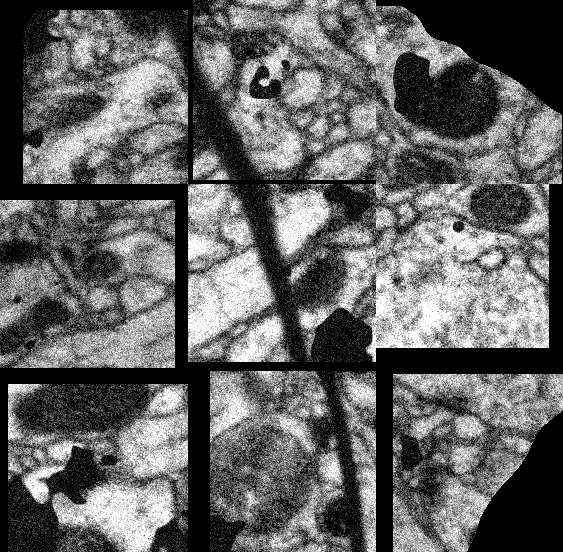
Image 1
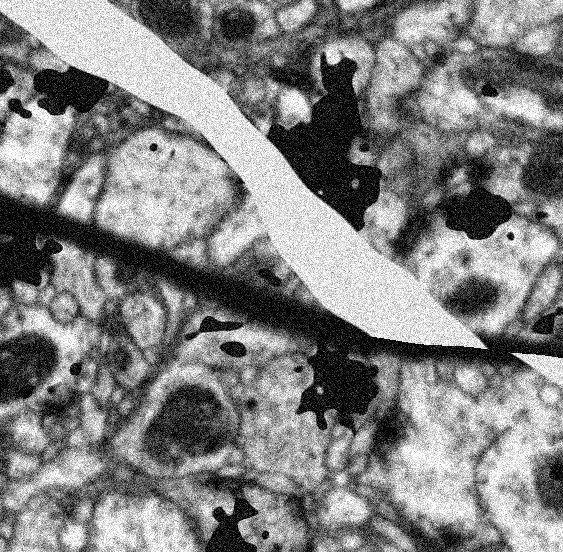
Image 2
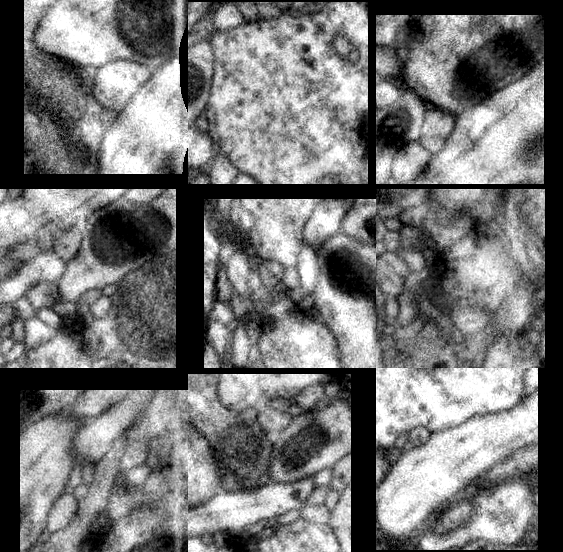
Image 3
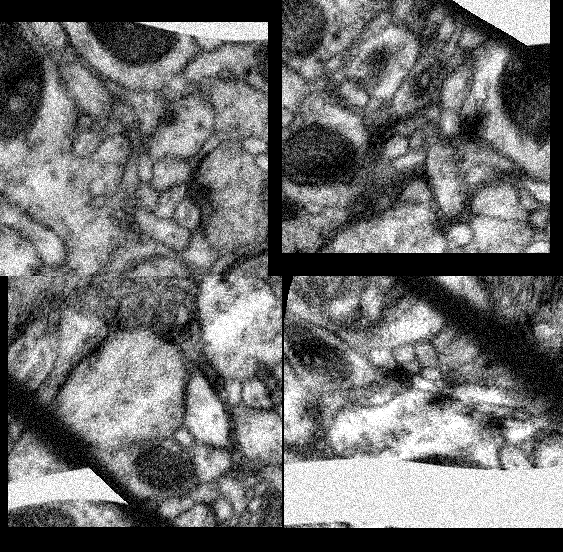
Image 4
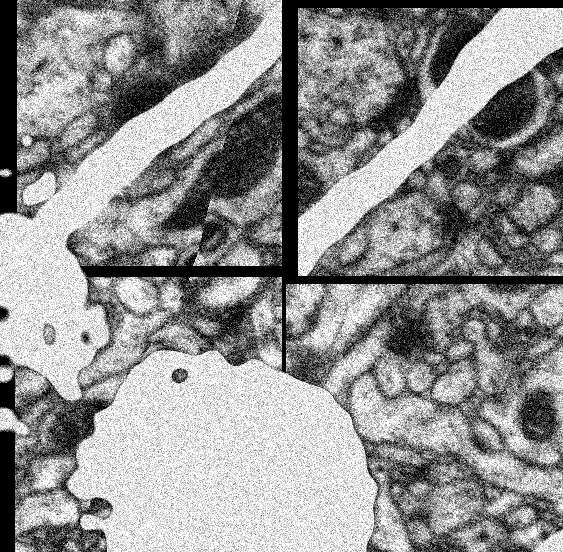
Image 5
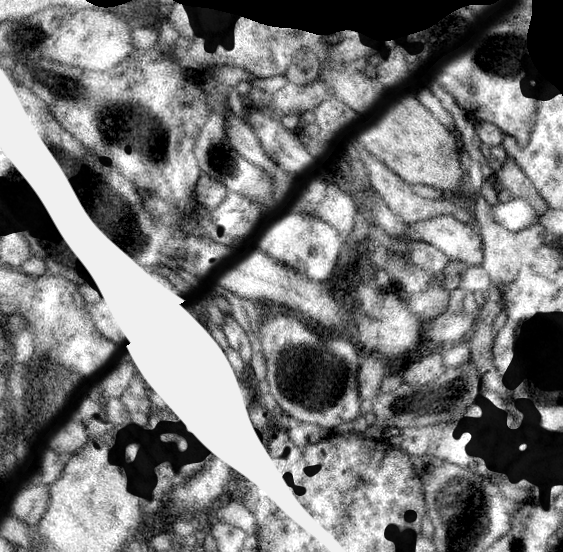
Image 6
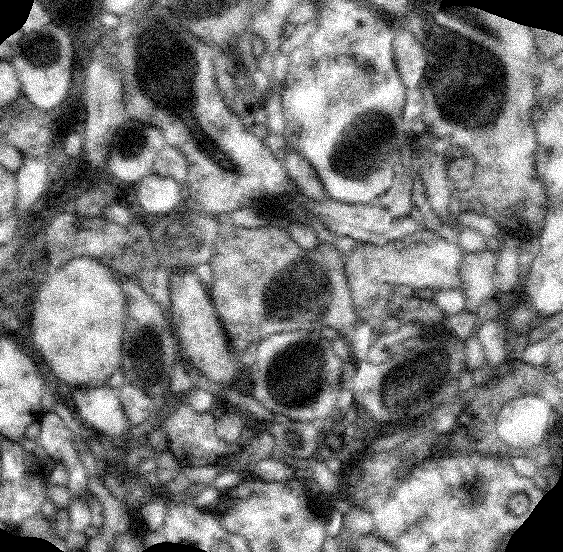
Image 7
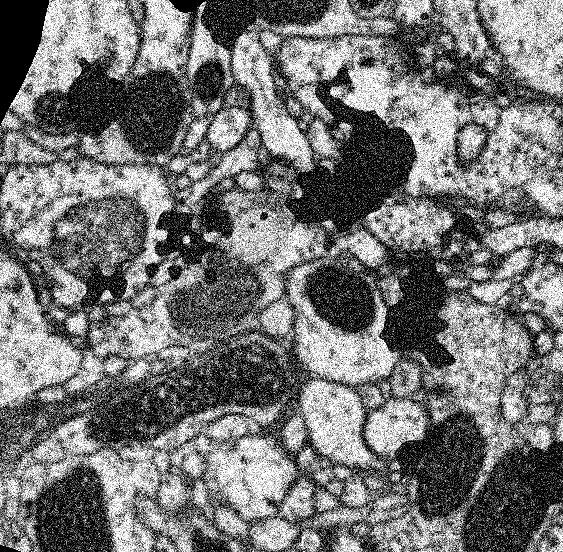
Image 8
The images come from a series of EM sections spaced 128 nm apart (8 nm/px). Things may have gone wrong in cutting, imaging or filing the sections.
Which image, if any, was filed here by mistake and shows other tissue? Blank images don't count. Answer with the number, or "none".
8

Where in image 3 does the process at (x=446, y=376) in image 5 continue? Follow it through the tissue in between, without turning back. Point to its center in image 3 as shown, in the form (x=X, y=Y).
(x=324, y=221)

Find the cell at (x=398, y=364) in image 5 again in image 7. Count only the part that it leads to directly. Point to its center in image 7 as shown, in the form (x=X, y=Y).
(x=477, y=270)

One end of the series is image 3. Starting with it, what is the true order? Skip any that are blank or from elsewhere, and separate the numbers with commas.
3, 1, 6, 5, 7, 4, 2

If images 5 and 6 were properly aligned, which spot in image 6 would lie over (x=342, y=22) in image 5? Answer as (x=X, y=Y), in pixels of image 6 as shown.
(x=280, y=523)

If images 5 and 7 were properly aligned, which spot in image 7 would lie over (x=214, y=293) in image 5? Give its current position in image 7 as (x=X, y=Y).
(x=111, y=177)

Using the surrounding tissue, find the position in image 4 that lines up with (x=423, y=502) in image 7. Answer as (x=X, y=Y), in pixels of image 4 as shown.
(x=385, y=229)

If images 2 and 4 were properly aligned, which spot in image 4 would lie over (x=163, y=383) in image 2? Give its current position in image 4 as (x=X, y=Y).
(x=362, y=123)

